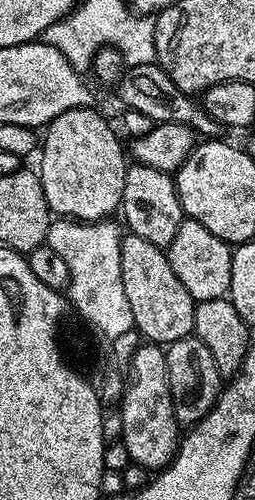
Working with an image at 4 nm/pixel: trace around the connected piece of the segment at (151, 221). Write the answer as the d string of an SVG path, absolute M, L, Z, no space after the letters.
M132 163L125 174L125 190L121 205L122 223L127 223L126 231L137 238L145 238L145 242L153 242L153 246L167 249L177 238L177 230L185 219L179 195L175 189L175 177L172 173L153 170L148 164Z

